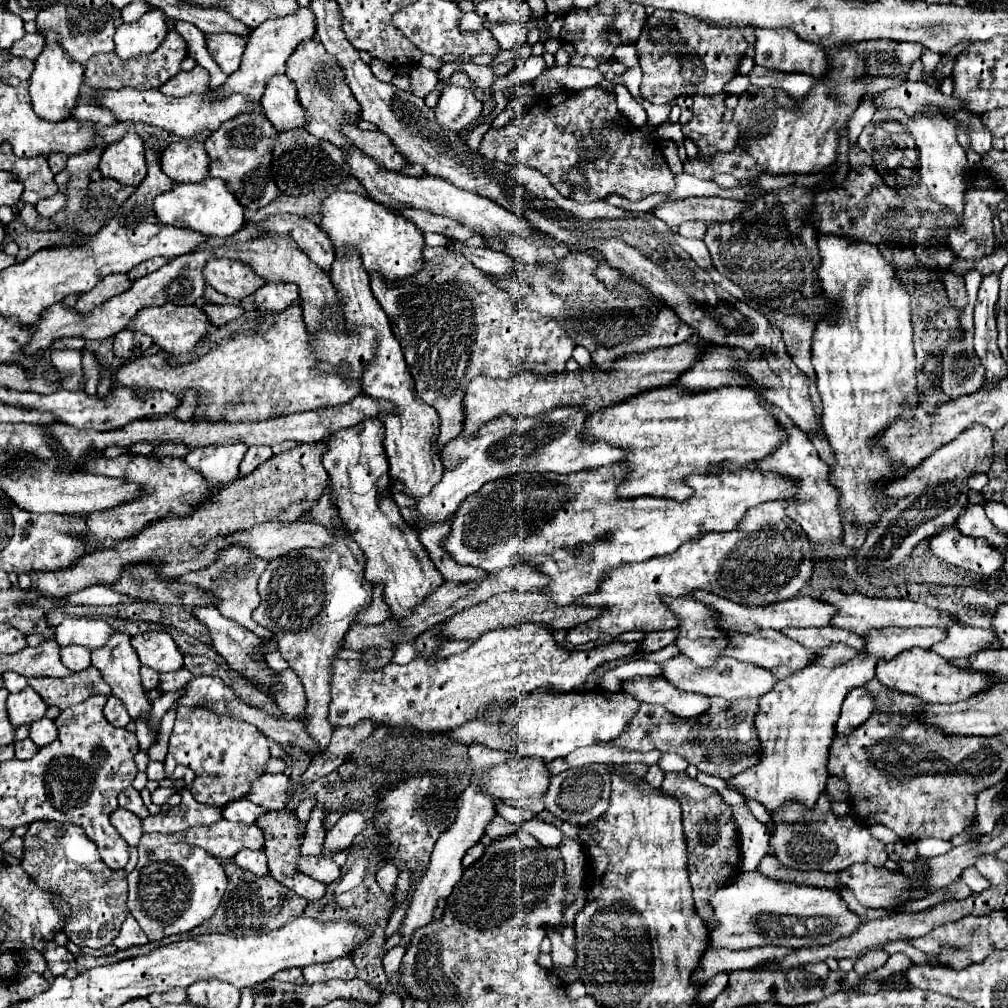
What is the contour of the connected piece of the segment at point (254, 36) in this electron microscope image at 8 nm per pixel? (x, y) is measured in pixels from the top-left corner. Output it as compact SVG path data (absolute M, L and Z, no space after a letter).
M300 8L292 16L264 22L262 26L258 26L248 36L248 44L246 44L246 52L242 56L240 68L234 74L228 76L228 80L224 82L224 86L220 86L218 90L208 92L208 96L244 94L244 96L248 96L248 100L260 100L260 96L262 96L268 80L272 76L276 76L276 74L284 74L286 72L286 60L288 60L288 56L296 50L296 46L302 40L312 38L314 32L316 32L316 24L314 24L314 12L310 8Z

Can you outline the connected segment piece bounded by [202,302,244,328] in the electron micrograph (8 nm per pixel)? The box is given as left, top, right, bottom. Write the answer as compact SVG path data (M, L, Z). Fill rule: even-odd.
M204 302L202 304L202 310L208 314L210 322L218 328L218 326L224 326L228 324L230 320L238 318L244 314L244 310L240 306L220 306L220 304L212 304L212 302Z

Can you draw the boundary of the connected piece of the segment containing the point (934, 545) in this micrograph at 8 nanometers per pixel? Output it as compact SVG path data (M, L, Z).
M950 528L930 538L930 550L948 564L976 572L996 574L1004 566L1004 556L984 538L964 536L958 528Z

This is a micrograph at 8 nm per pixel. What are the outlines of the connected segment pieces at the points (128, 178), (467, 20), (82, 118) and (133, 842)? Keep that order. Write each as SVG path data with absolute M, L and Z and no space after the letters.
M130 130L120 142L108 146L100 158L98 170L104 178L118 180L124 186L138 186L146 176L144 142Z
M476 12L464 14L464 18L462 18L462 22L460 22L460 28L462 28L464 32L476 32L476 30L480 30L482 26L484 26L484 22L482 22L482 18L480 18Z
M78 104L74 108L72 116L78 122L94 122L94 124L100 124L100 126L106 126L106 124L114 124L116 122L110 110L106 110L102 106L96 106L96 104Z
M118 808L114 814L112 814L112 824L114 828L120 832L120 836L130 844L130 846L138 846L140 842L140 836L144 834L142 830L142 820L138 816L134 816L132 812L124 810L124 808Z

